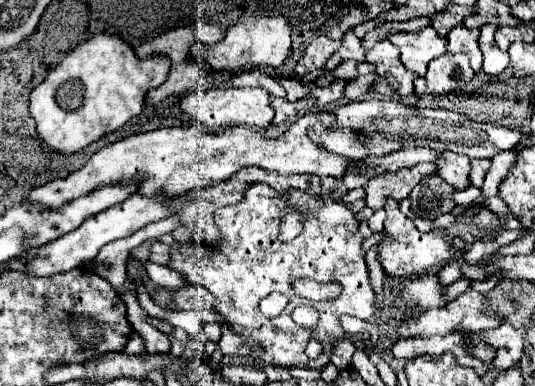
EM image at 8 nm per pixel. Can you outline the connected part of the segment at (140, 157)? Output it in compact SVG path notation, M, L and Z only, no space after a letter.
M308 113L294 123L296 135L284 135L282 139L264 139L246 127L232 127L220 135L210 135L202 131L200 127L170 127L170 129L164 127L150 133L132 135L128 139L122 139L94 153L80 171L74 171L64 179L50 181L34 189L28 199L38 201L50 209L60 209L64 203L76 197L82 197L84 193L90 193L92 189L98 189L100 185L126 181L140 173L146 173L148 177L142 181L138 193L144 193L144 195L166 193L170 197L176 197L192 189L200 189L204 185L224 181L248 165L258 165L262 169L276 171L282 175L310 173L310 175L320 175L320 177L342 179L342 175L346 173L350 165L350 159L334 157L334 153L320 149L320 145L312 145L312 141L306 135L306 129L316 121L330 125L332 115Z

